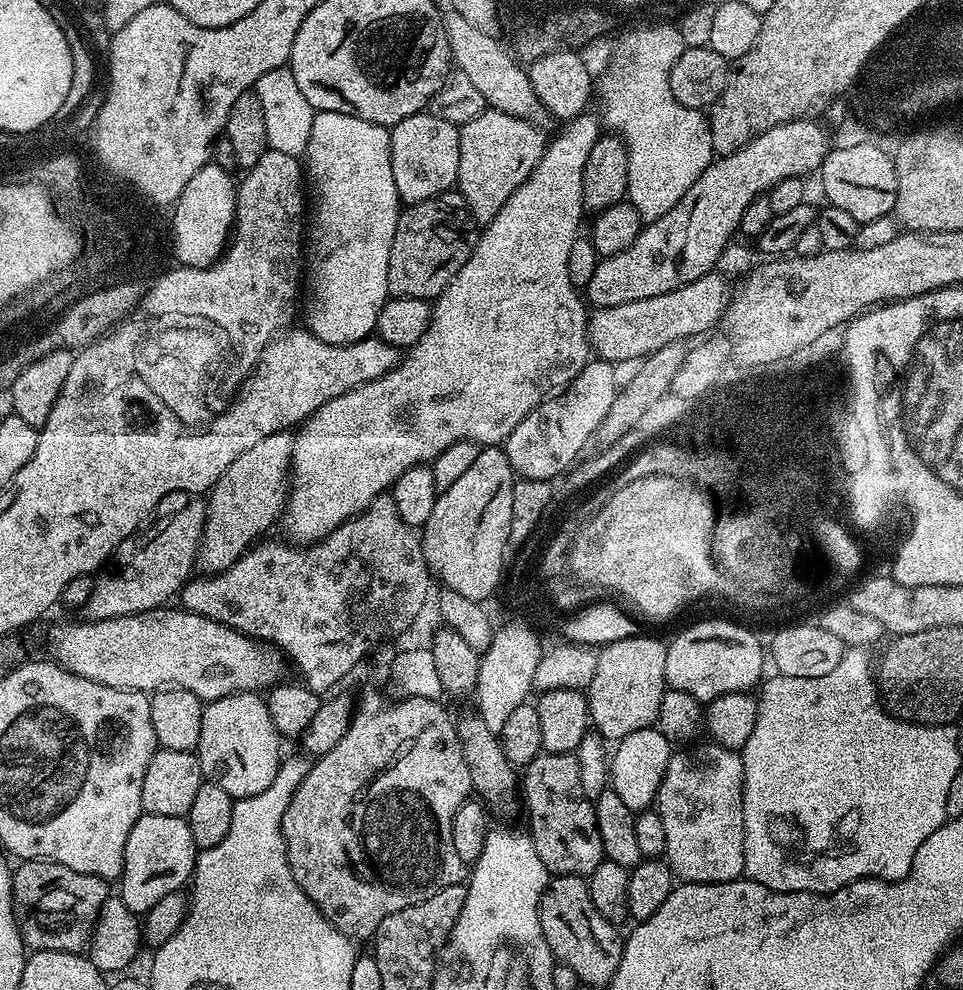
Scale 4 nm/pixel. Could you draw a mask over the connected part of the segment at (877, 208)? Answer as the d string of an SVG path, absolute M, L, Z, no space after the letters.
M869 142L860 146L849 146L846 149L833 147L818 170L820 184L824 187L824 196L831 207L846 210L854 214L858 221L873 220L889 215L896 207L898 194L898 174L896 162L876 145Z

